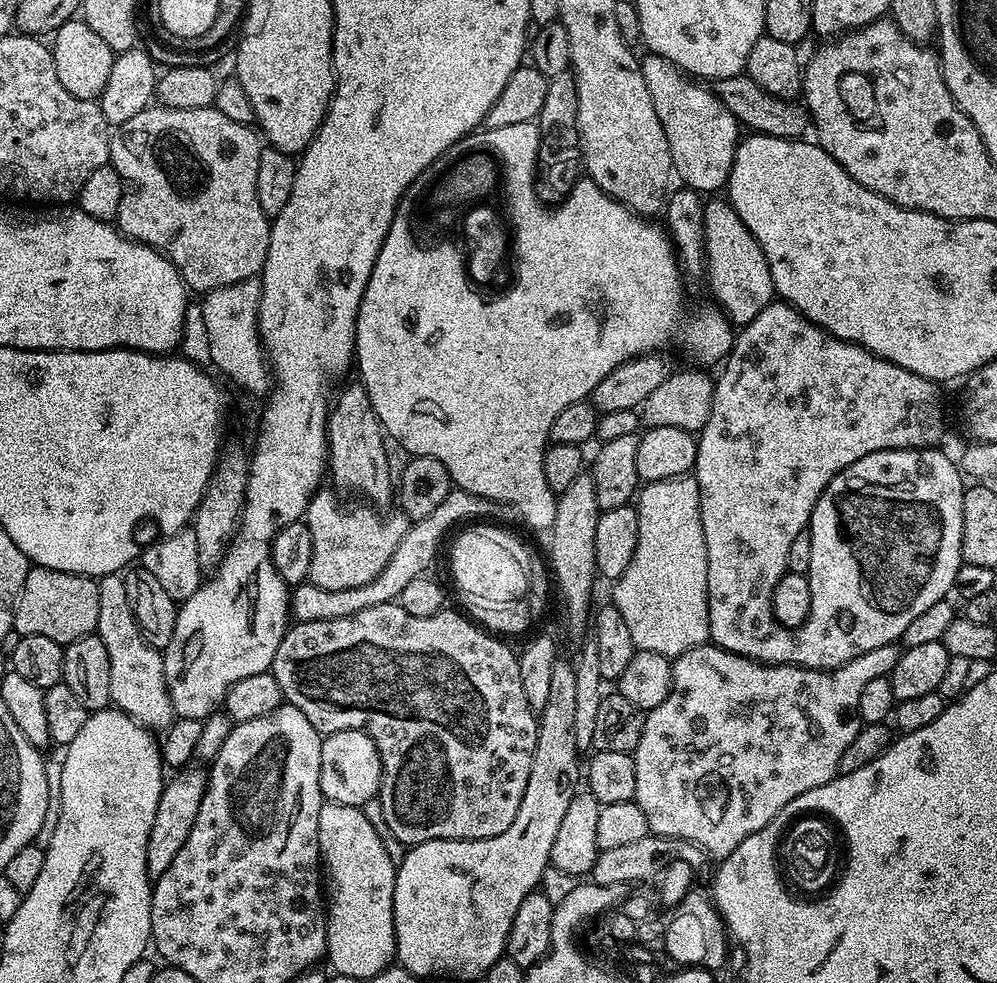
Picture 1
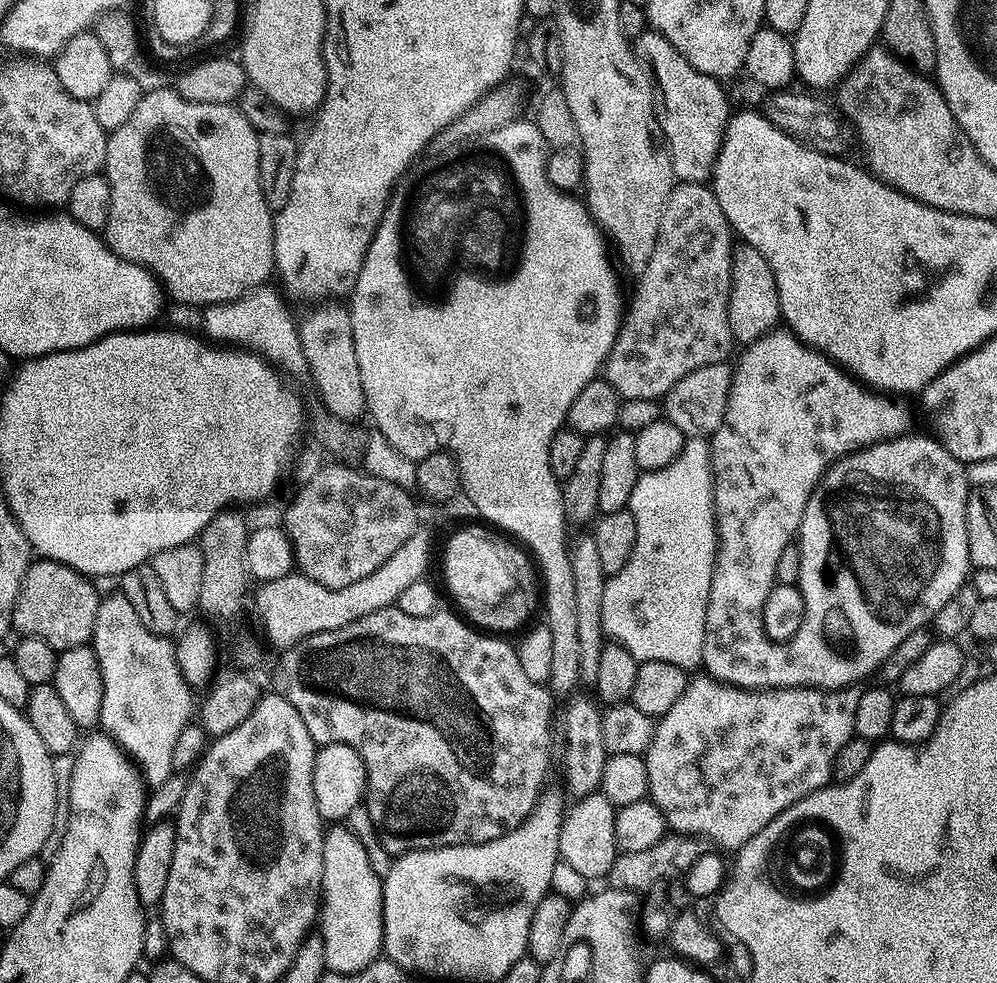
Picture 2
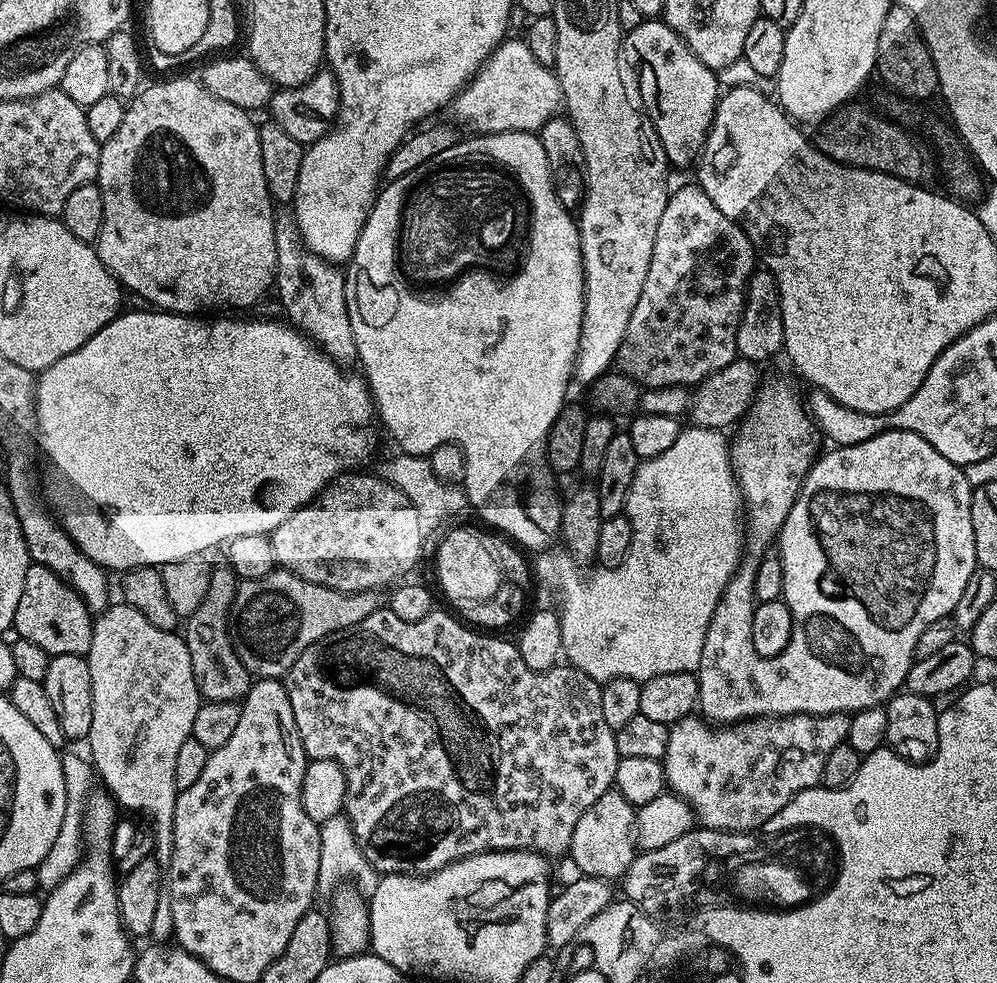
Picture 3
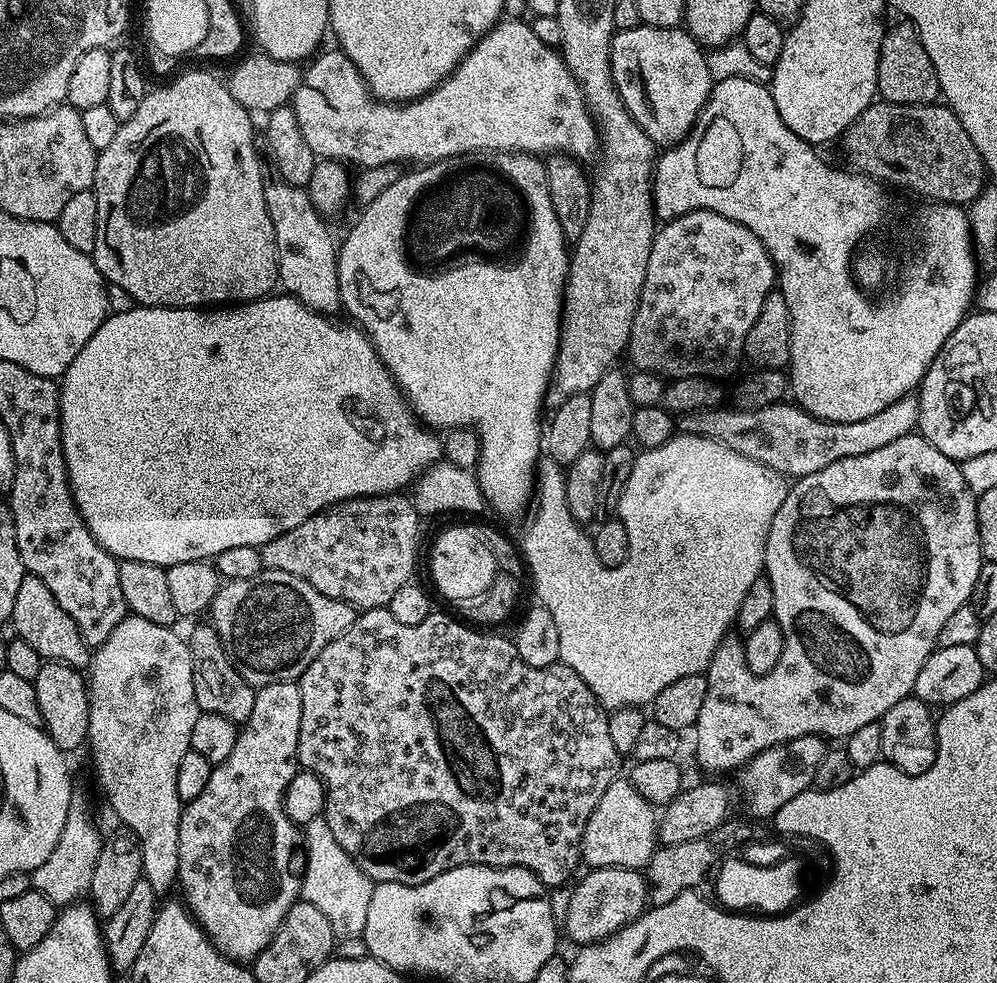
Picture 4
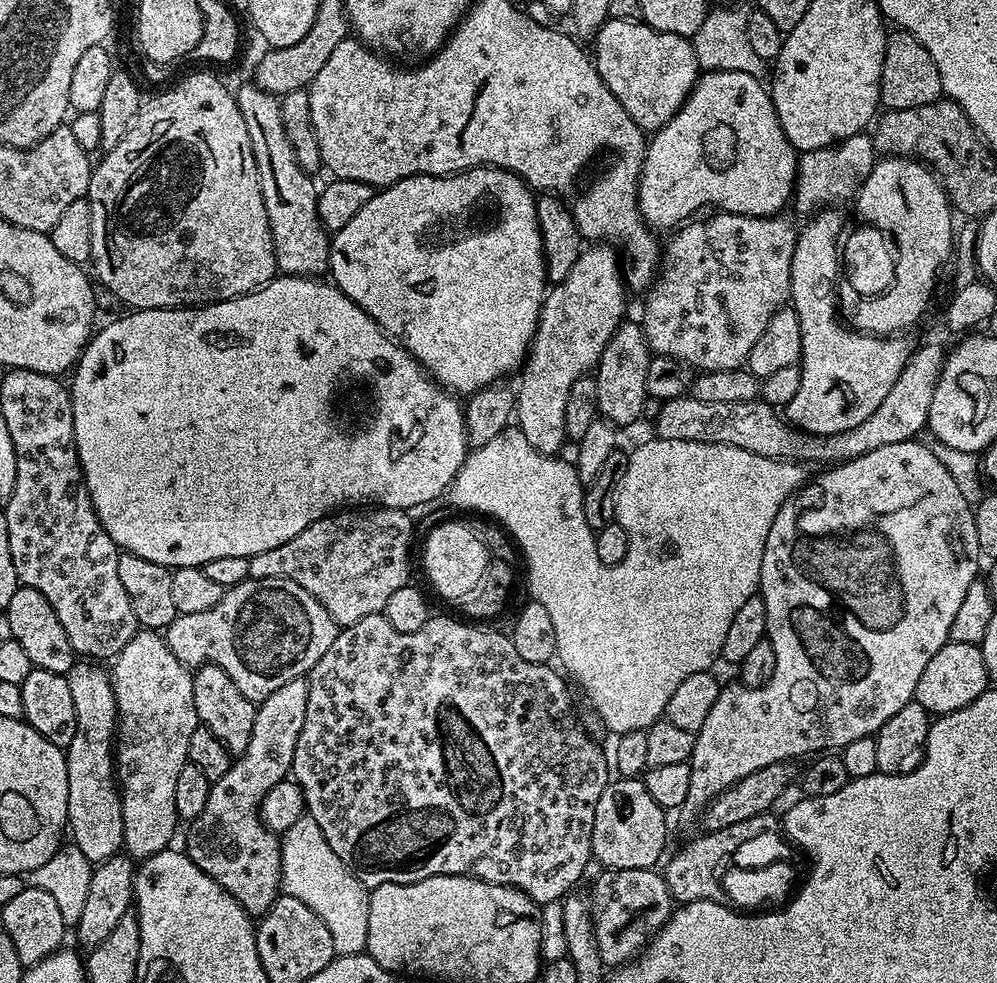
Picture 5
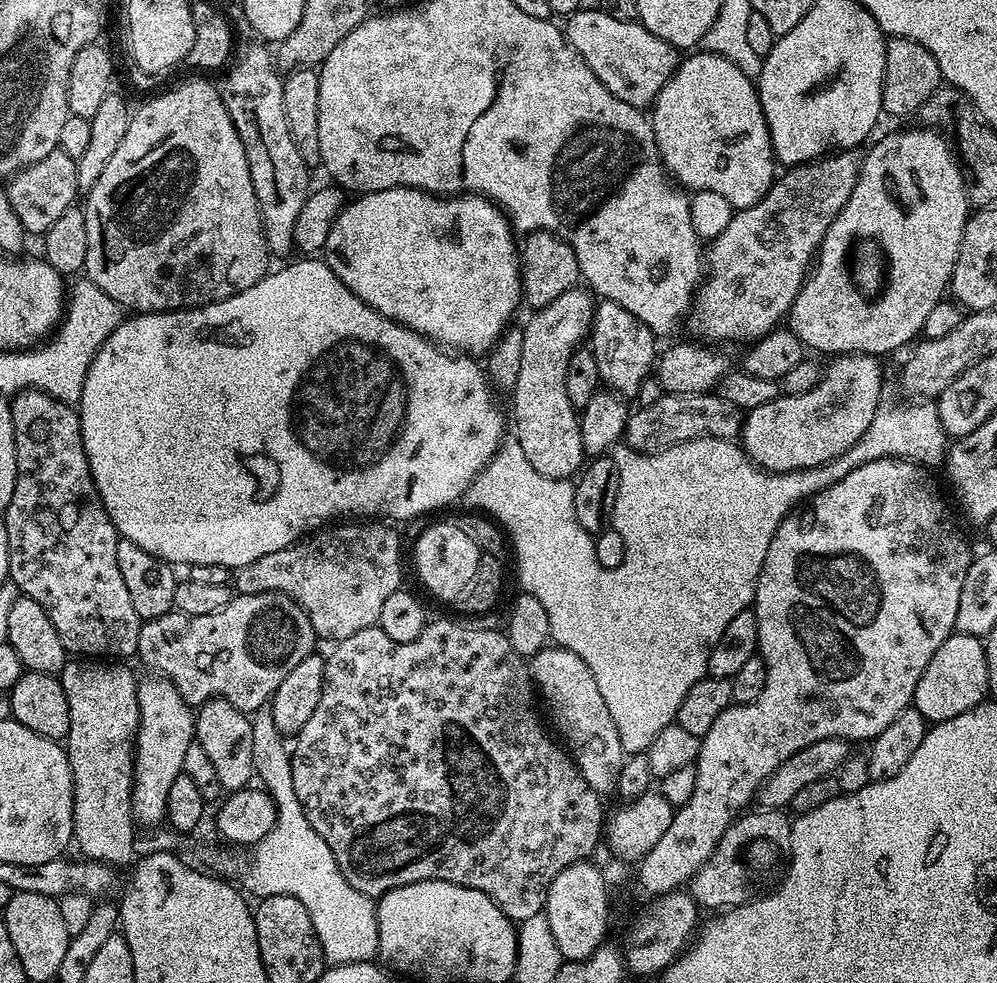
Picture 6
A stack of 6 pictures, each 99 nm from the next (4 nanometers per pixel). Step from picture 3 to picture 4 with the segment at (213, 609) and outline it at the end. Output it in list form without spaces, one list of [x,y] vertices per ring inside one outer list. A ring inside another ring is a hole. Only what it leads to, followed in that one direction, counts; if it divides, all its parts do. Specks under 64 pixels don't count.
[[[204,622],[198,625],[192,633],[187,633],[186,639],[192,659],[194,698],[200,711],[220,714],[222,718],[228,718],[237,726],[244,725],[250,718],[250,710],[254,710],[256,688],[244,681],[242,674],[238,674],[211,623]]]

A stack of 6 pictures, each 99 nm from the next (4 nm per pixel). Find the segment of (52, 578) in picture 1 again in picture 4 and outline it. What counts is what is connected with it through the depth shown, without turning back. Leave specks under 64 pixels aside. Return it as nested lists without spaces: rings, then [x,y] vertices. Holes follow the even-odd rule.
[[[24,575],[22,586],[18,586],[18,598],[14,598],[14,610],[10,623],[14,626],[19,639],[30,642],[34,650],[45,661],[54,664],[69,664],[77,670],[87,669],[90,663],[90,649],[82,634],[74,626],[74,620],[58,602],[54,602],[54,594],[46,590],[45,584],[38,578]]]

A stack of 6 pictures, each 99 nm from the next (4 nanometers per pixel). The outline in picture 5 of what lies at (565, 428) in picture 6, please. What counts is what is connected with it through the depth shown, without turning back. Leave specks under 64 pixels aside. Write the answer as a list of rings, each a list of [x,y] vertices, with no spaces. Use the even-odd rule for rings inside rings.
[[[612,246],[585,247],[580,253],[578,262],[574,262],[574,266],[571,268],[570,274],[566,274],[566,278],[562,282],[553,284],[547,289],[546,295],[544,297],[544,304],[540,308],[540,321],[538,322],[536,333],[532,339],[532,346],[528,349],[528,355],[522,365],[522,371],[519,373],[519,376],[521,375],[520,386],[518,385],[518,387],[515,389],[514,420],[522,430],[522,434],[526,434],[526,442],[530,446],[534,446],[534,450],[549,454],[556,454],[561,451],[559,448],[562,447],[563,444],[566,444],[564,427],[566,426],[566,398],[570,394],[570,386],[574,386],[574,382],[578,382],[578,378],[589,375],[589,373],[595,369],[596,364],[602,358],[602,350],[606,346],[606,342],[610,342],[610,338],[614,334],[614,330],[618,330],[618,326],[625,323],[626,316],[624,316],[624,307],[627,306],[628,300],[626,297],[624,297],[624,292],[626,293],[626,285],[624,282],[622,264],[618,259],[617,249]]]

